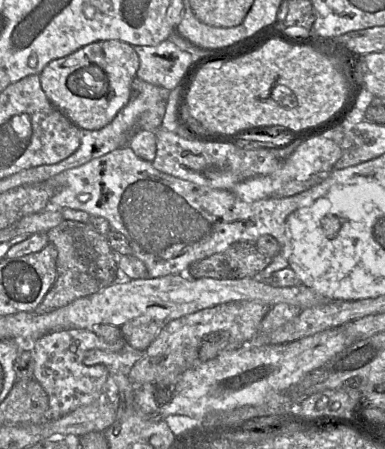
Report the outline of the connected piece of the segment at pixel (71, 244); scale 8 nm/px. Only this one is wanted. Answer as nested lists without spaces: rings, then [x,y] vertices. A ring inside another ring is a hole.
[[[63,220],[46,232],[50,243],[57,250],[55,283],[38,305],[36,313],[49,313],[73,301],[95,294],[119,280],[118,255],[106,237],[89,223]]]

